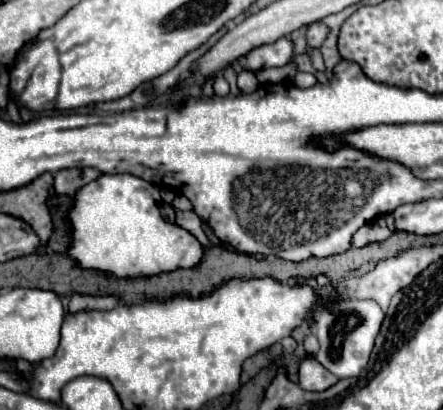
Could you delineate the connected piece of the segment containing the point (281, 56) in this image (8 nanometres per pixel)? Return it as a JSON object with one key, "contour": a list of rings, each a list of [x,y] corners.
{"contour":[[[283,37],[283,39],[277,39],[271,45],[257,47],[255,51],[241,57],[239,63],[245,71],[257,73],[257,71],[269,69],[269,67],[283,67],[283,65],[289,63],[291,57],[293,57],[293,45],[287,37]]]}

